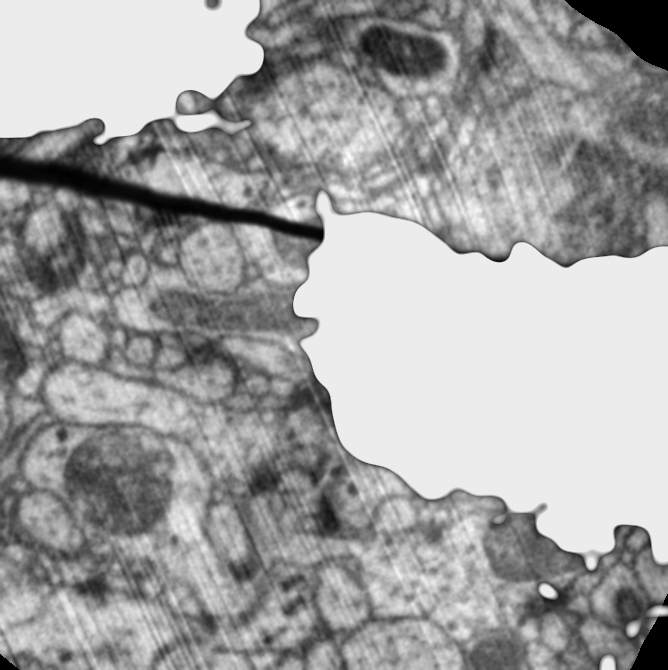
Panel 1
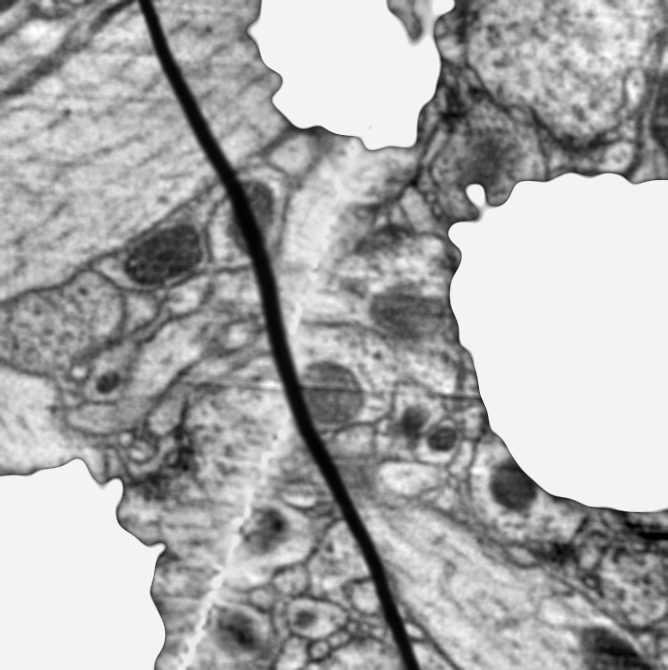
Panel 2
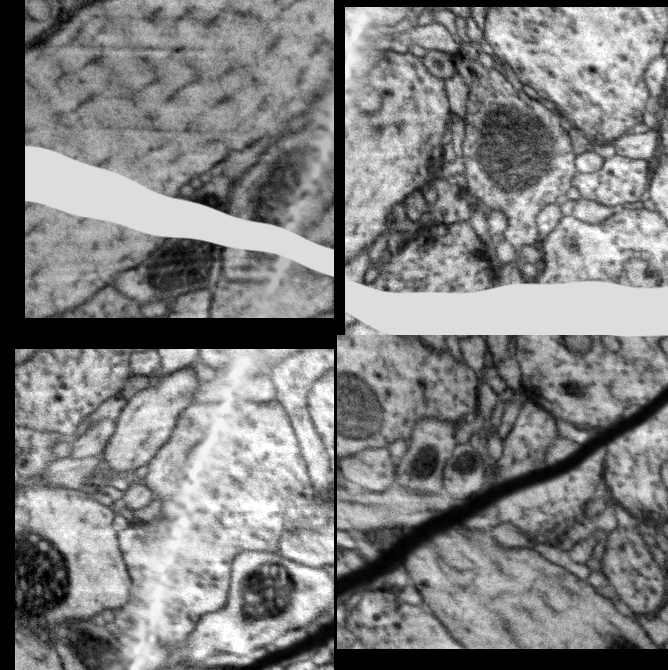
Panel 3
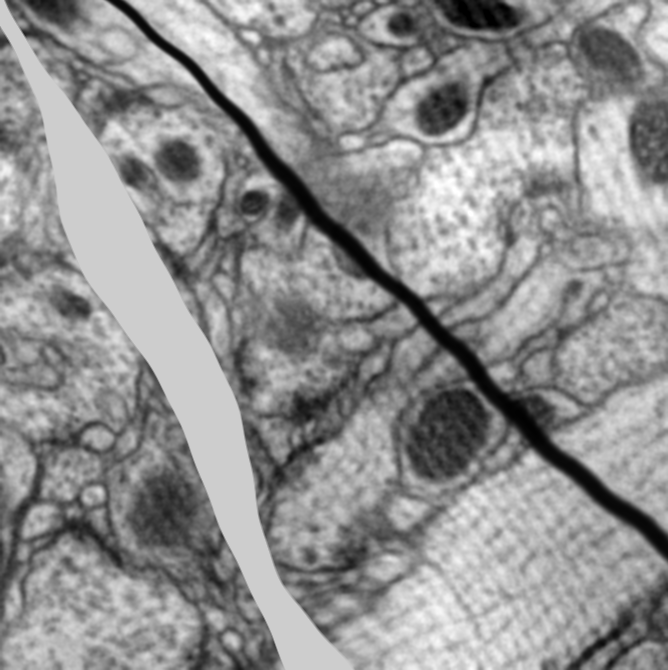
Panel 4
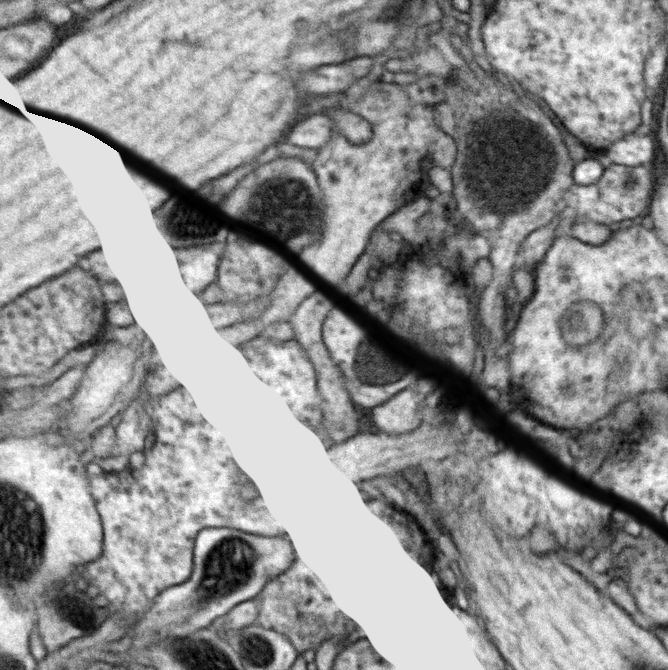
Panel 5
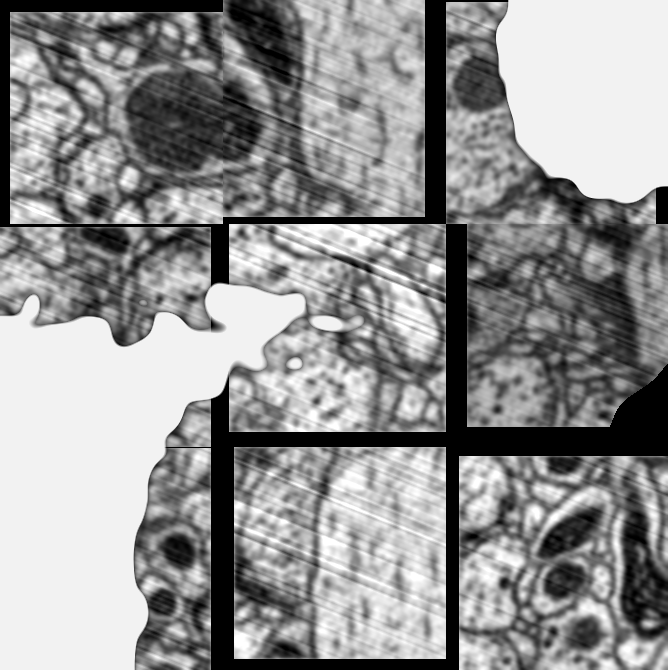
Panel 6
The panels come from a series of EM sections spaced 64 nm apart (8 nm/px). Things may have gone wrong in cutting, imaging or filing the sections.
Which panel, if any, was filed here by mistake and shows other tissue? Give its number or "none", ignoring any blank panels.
1

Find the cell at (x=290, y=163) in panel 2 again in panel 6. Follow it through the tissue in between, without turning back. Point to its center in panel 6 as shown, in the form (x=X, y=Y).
(x=283, y=189)

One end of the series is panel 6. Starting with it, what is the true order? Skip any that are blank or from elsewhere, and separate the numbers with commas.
6, 5, 3, 4, 2

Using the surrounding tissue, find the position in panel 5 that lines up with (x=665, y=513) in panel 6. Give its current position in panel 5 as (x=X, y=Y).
(x=154, y=593)

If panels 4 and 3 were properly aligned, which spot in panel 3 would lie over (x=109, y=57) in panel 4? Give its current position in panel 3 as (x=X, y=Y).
(x=563, y=581)

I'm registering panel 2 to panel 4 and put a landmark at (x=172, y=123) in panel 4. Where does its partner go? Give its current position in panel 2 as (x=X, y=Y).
(x=513, y=527)

